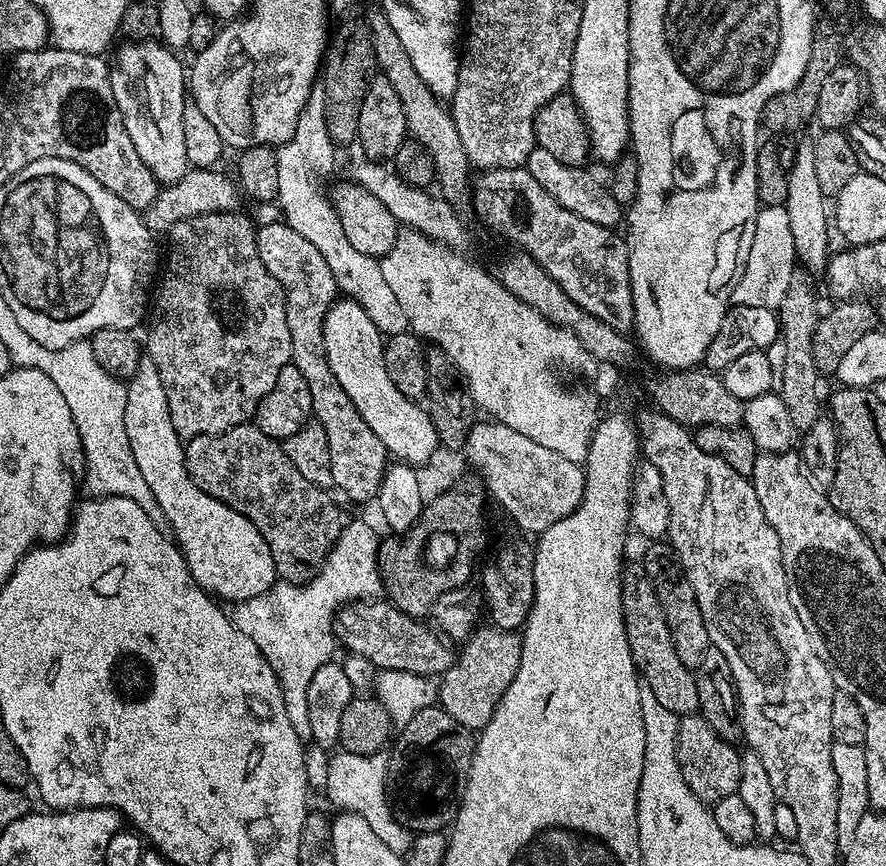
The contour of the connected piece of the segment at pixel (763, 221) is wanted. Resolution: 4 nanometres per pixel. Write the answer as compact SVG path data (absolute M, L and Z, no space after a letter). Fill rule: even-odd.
M785 205L761 207L754 222L754 242L750 242L750 258L746 258L746 270L730 297L733 305L762 306L779 309L786 290L790 287L790 274L798 267L793 231Z

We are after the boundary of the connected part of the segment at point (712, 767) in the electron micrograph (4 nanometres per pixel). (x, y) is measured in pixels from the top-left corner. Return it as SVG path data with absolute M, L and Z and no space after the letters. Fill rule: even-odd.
M699 714L679 717L678 726L678 766L682 770L682 778L686 778L686 786L703 804L715 806L719 800L733 795L739 786L740 757L739 751L731 743L720 739L718 734Z

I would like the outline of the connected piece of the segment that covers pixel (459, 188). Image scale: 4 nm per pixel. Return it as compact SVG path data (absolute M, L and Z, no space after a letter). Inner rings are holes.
M383 10L375 11L366 16L366 23L372 32L372 45L379 75L384 76L390 82L390 86L394 86L394 91L402 102L402 114L406 114L408 136L422 142L422 146L430 150L430 158L434 158L436 167L435 183L440 184L442 190L440 192L453 205L461 206L460 204L470 200L468 183L472 180L473 169L468 162L466 146L462 146L462 138L458 138L458 130L452 121L451 111L441 106L426 82L418 78L414 66L410 66L410 56L406 54L406 50L402 50L402 42L398 42L398 34L394 34L394 26L390 26Z

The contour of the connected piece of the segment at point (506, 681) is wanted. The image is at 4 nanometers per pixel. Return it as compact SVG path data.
M487 626L477 627L452 665L442 673L438 684L438 704L462 726L479 730L490 722L502 694L510 686L520 665L521 637L515 631Z

